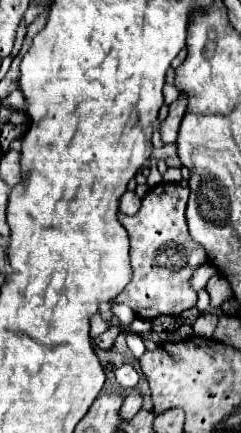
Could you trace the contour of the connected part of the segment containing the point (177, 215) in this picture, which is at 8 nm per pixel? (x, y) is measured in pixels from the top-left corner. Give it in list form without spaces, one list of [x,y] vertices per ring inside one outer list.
[[[161,182],[147,192],[135,216],[119,214],[119,222],[127,230],[131,242],[133,278],[111,304],[127,304],[143,320],[179,316],[197,304],[197,292],[189,288],[189,280],[193,272],[207,262],[207,256],[201,244],[193,242],[189,236],[185,222],[187,198],[189,186]]]

